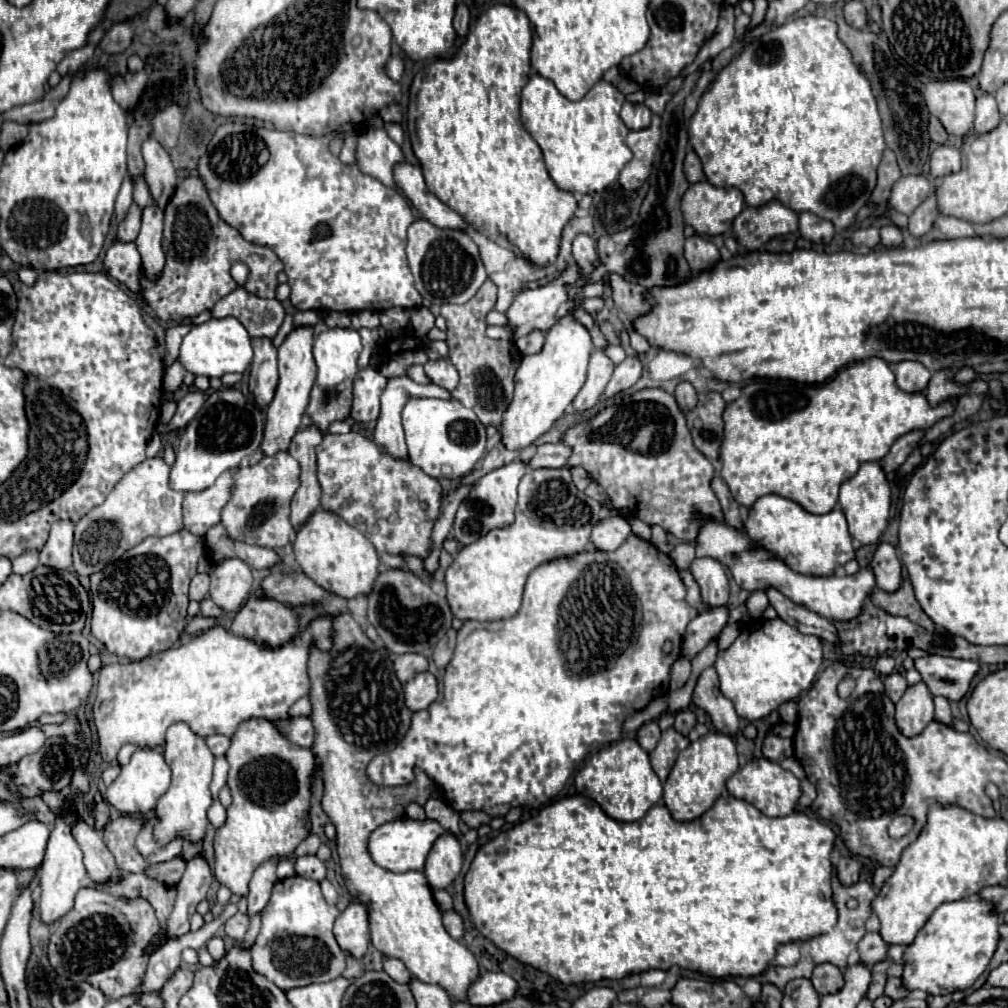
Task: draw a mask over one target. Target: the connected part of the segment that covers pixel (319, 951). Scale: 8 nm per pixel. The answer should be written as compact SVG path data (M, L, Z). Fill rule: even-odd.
M291 876L275 884L271 898L261 916L259 936L251 948L253 968L283 990L339 978L345 970L345 952L337 946L331 928L341 912L337 906L325 902L319 882Z

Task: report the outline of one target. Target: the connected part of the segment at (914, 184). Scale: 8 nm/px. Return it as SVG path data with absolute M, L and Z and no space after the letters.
M901 176L891 190L889 206L901 214L911 214L931 194L931 182L925 176Z

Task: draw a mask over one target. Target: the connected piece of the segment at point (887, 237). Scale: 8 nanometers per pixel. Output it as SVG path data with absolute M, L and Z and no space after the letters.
M887 224L881 228L881 244L887 248L897 248L903 244L903 234L895 224Z

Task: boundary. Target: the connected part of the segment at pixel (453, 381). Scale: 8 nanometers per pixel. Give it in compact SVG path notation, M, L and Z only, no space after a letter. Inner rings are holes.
M447 358L429 360L429 362L425 364L425 374L427 374L427 378L429 378L433 384L437 384L437 386L449 390L449 392L451 392L451 390L457 386L457 382L459 382L459 374L457 374L455 366L453 366Z

